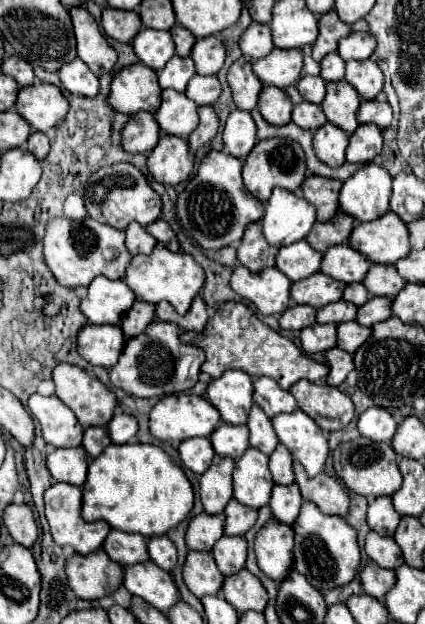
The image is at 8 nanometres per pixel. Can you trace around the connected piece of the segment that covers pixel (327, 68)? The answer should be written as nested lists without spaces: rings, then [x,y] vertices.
[[[336,52],[324,56],[324,60],[320,62],[320,66],[322,66],[320,76],[326,82],[338,82],[338,80],[344,78],[344,60]]]

